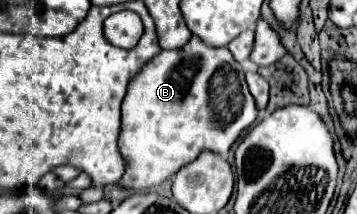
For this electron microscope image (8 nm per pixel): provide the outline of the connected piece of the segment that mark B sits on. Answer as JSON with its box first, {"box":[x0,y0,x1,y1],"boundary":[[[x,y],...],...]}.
{"box":[120,35,258,191],"boundary":[[[192,35],[184,47],[162,51],[146,63],[128,87],[128,95],[122,103],[120,133],[120,151],[126,159],[126,173],[120,179],[120,187],[134,191],[152,189],[172,177],[182,165],[192,163],[202,149],[210,149],[226,157],[242,131],[256,121],[256,115],[258,109],[244,81],[244,71],[234,61],[228,47],[208,47],[202,39]]]}

